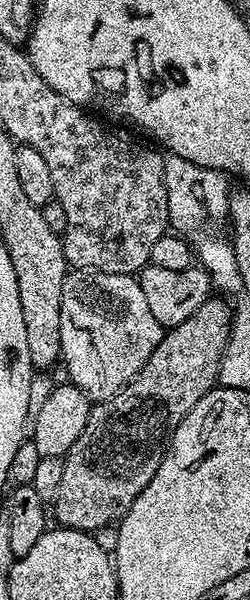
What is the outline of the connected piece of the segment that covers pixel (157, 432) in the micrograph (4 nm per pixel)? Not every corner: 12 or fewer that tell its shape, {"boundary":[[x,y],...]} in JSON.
{"boundary":[[209,297],[92,405],[54,502],[119,522],[220,380],[233,310]]}

